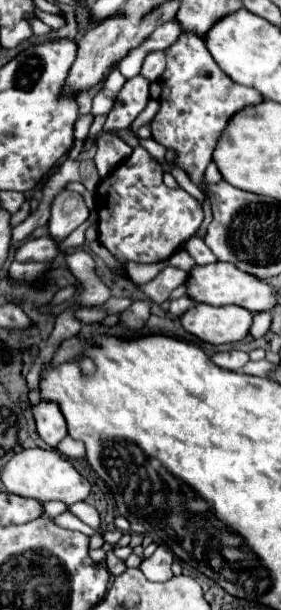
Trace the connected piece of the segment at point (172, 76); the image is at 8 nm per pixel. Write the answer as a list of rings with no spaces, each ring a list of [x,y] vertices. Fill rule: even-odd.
[[[184,31],[166,53],[166,71],[160,79],[160,111],[152,121],[152,139],[166,149],[176,151],[174,165],[184,169],[194,185],[202,185],[204,171],[212,161],[212,151],[220,133],[228,125],[230,117],[248,107],[264,101],[260,91],[234,83],[212,59],[202,37],[194,31]]]

